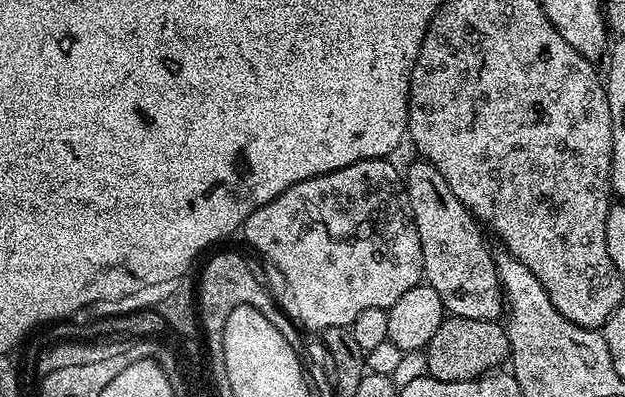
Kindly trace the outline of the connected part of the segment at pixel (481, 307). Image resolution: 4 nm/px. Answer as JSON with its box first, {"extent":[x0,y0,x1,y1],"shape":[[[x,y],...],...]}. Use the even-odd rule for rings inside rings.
{"extent":[405,160,505,322],"shape":[[[416,160],[407,171],[405,169],[405,182],[421,240],[424,282],[441,297],[444,310],[450,316],[496,322],[505,305],[503,290],[494,254],[489,251],[481,235],[480,224],[457,200],[436,167],[427,160]]]}

